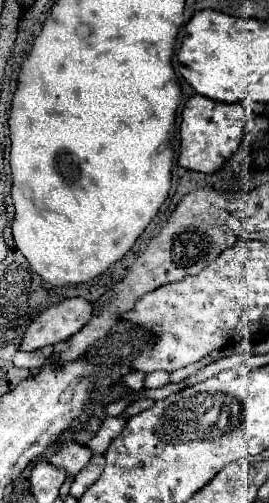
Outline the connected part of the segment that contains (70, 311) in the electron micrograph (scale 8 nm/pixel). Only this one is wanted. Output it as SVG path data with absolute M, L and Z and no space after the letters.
M68 298L58 306L44 310L26 330L20 350L38 350L48 344L66 342L74 336L92 314L92 302L84 298Z

